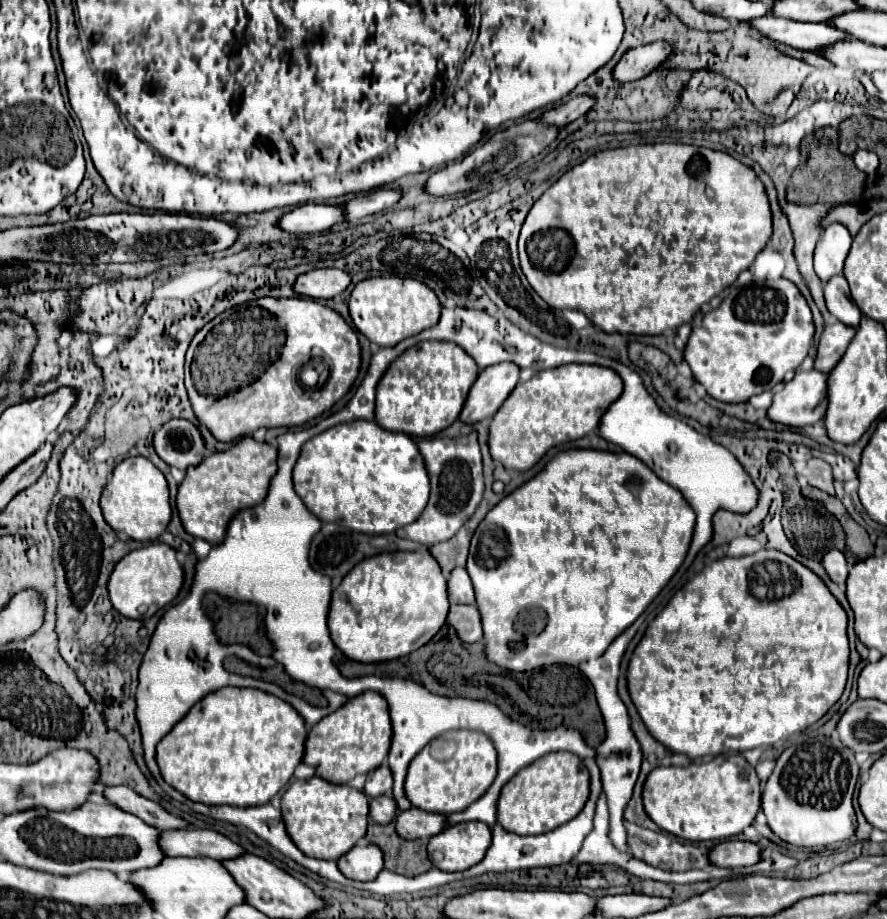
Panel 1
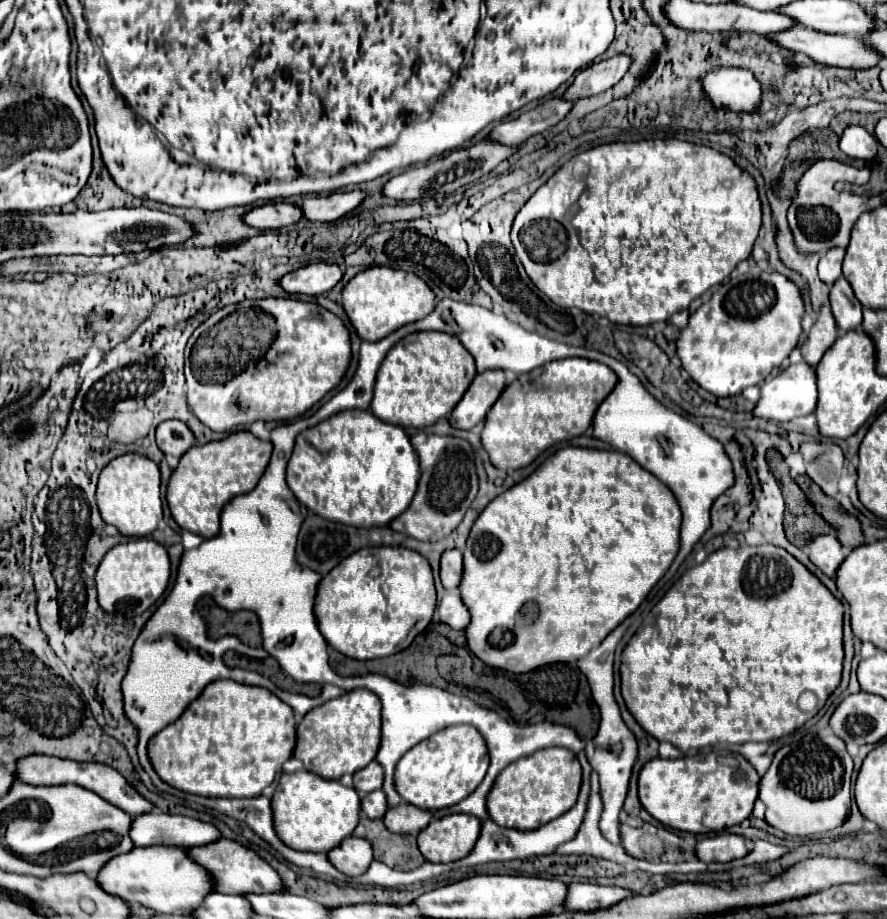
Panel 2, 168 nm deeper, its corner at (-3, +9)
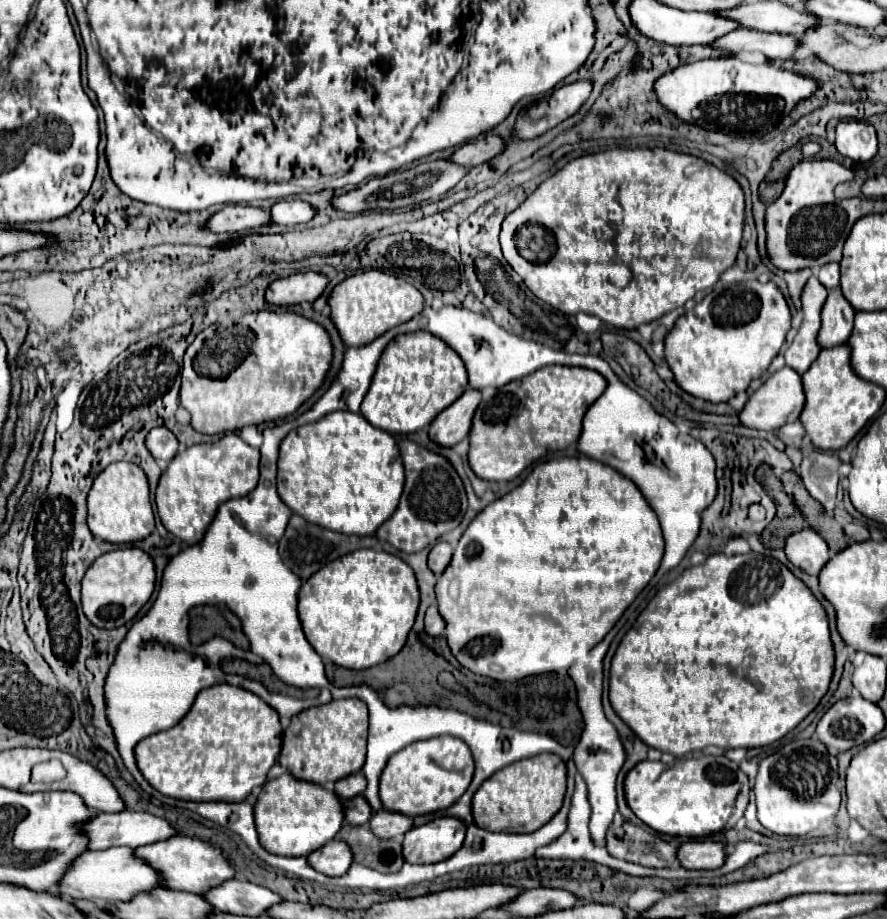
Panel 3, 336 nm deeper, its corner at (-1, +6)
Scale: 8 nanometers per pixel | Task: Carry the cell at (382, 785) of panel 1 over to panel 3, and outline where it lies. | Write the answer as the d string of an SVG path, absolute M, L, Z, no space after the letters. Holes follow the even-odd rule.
M355 772L355 774L335 782L335 792L343 800L349 800L349 798L355 798L357 794L363 794L365 792L365 774Z

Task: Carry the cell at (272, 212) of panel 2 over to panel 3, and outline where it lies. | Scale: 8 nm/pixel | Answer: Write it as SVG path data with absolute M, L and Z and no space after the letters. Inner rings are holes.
M245 204L225 206L207 222L209 230L213 232L241 232L241 230L259 228L265 224L269 224L269 210L245 206Z

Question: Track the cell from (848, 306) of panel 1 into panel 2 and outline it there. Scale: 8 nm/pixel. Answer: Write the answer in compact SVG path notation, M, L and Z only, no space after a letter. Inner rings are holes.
M841 277L833 289L831 289L831 311L837 323L839 331L851 331L861 327L861 303L857 301L851 285L845 281L845 277Z

